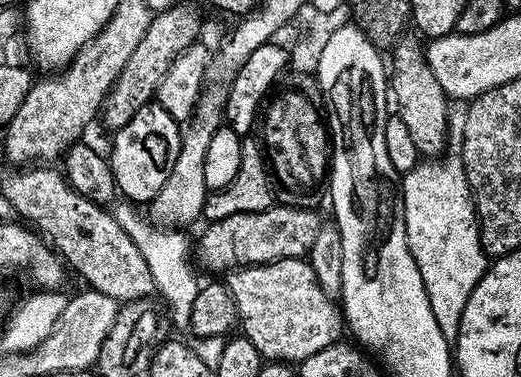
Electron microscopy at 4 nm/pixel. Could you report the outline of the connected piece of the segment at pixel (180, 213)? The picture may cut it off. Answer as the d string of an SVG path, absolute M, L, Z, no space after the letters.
M207 88L194 108L194 115L182 129L182 146L180 155L176 155L176 164L172 166L172 175L168 175L164 187L149 202L148 217L155 226L174 227L170 225L190 225L202 217L202 208L206 202L207 188L204 183L204 151L208 151L208 142L212 135L224 125L224 106L226 94L220 88Z

